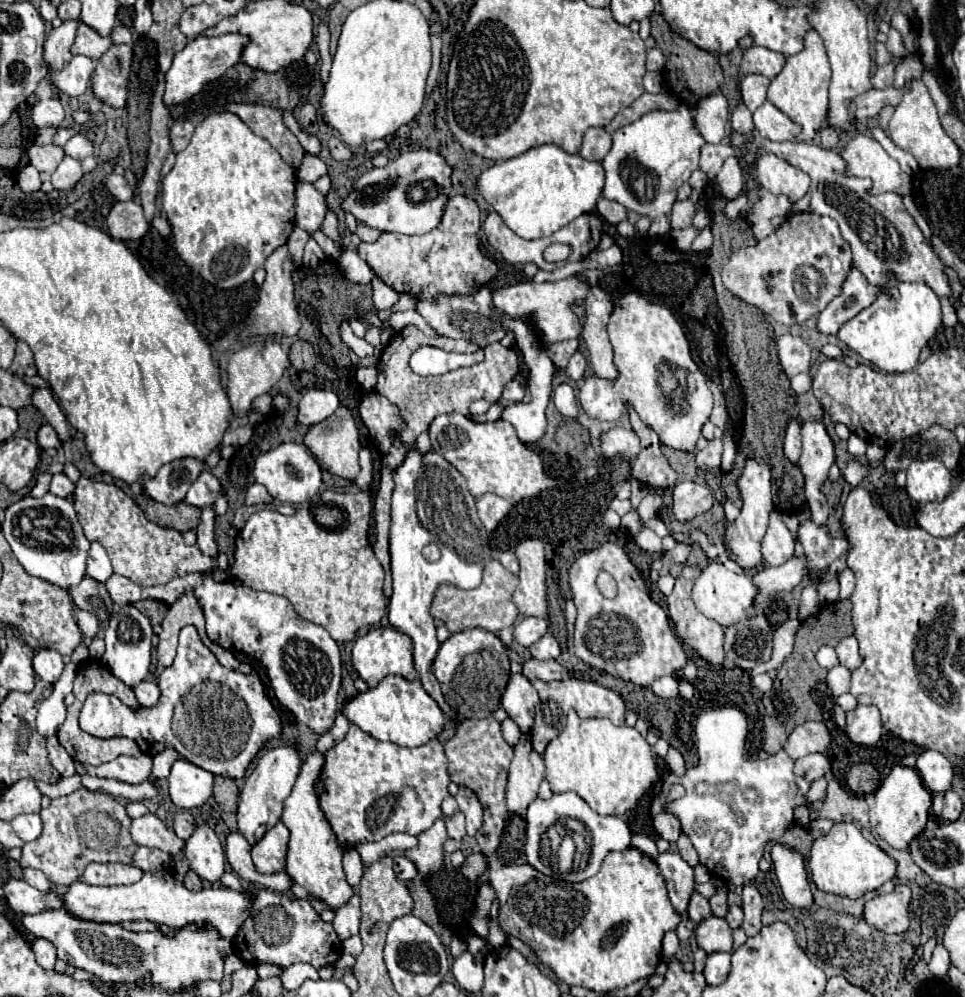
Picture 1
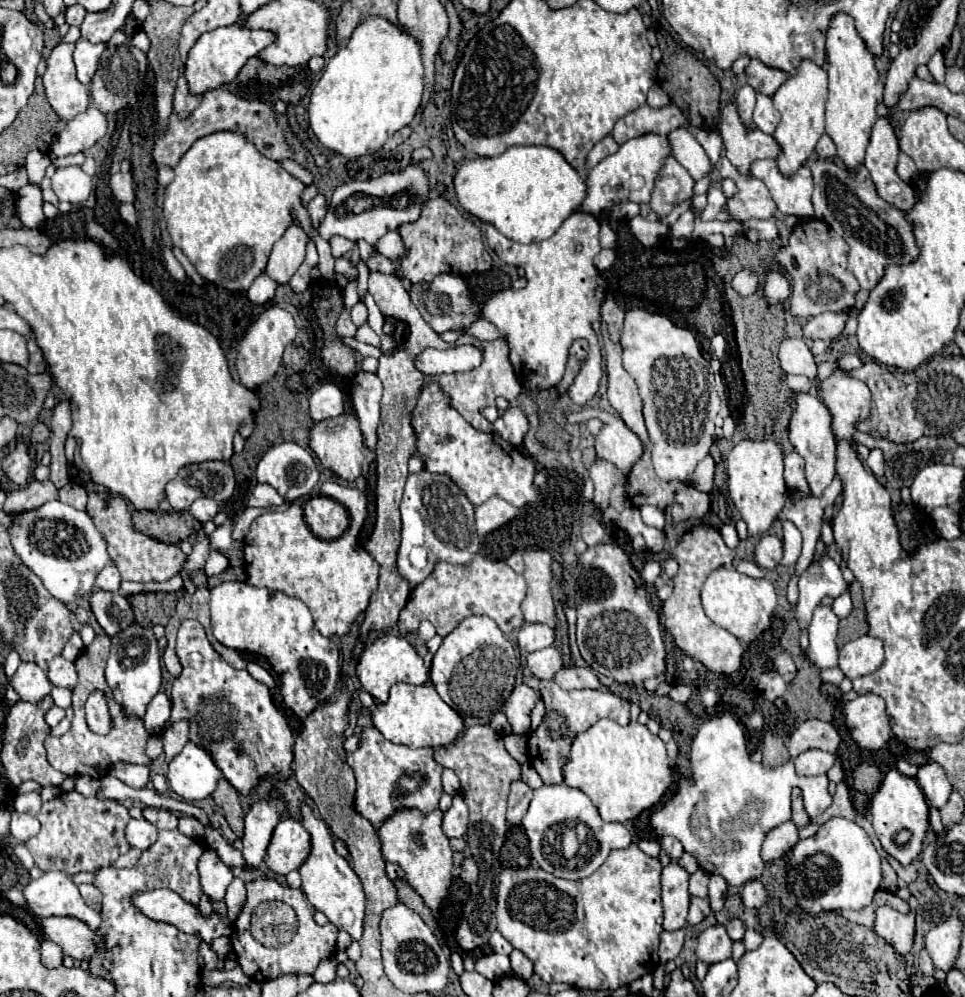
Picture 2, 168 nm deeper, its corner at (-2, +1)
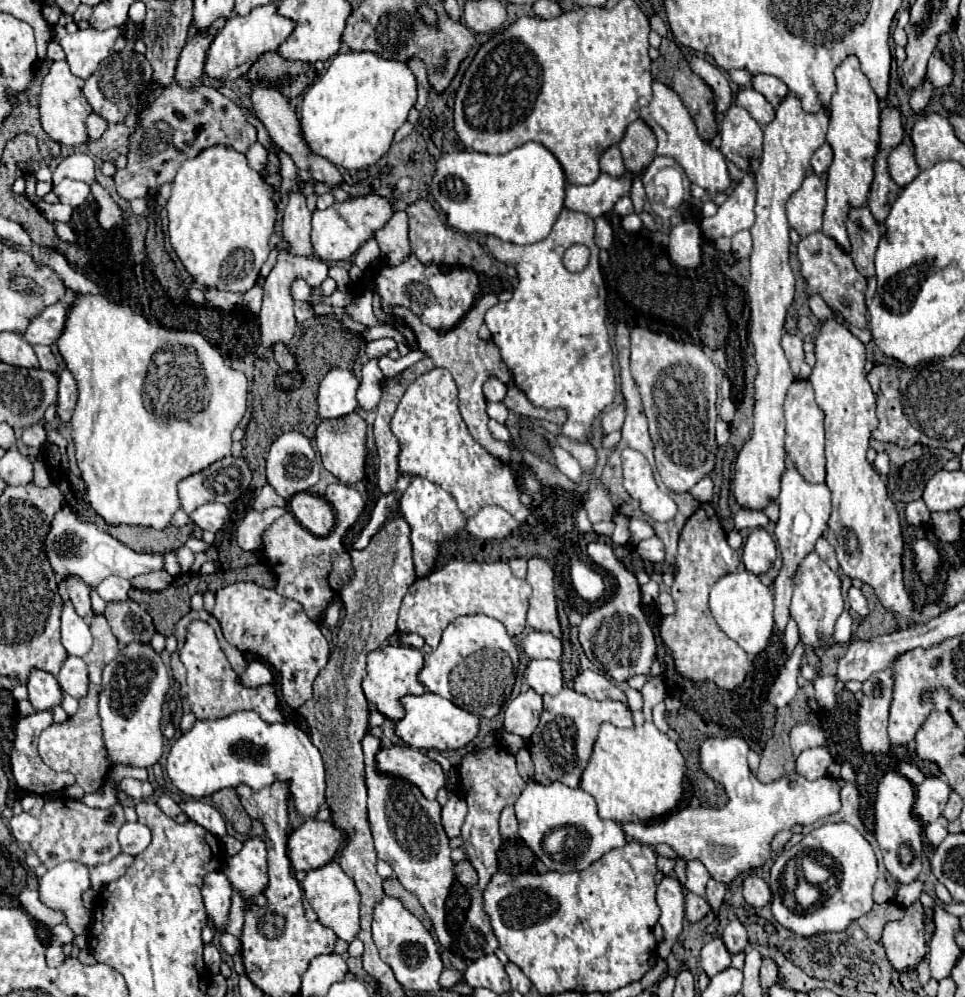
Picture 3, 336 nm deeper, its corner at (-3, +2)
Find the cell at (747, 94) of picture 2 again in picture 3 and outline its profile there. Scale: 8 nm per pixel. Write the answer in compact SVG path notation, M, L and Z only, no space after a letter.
M730 105L720 127L720 151L738 169L756 173L762 161L762 129L750 113L738 105Z

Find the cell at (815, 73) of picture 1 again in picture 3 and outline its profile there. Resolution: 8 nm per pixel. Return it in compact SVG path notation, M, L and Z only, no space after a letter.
M788 95L776 109L776 117L768 123L764 131L764 155L760 169L754 173L756 177L756 223L752 225L750 233L754 239L754 251L750 255L750 283L748 283L748 299L750 299L750 309L752 309L752 323L750 323L750 341L754 345L754 359L756 359L756 379L754 379L754 431L752 437L744 443L742 451L736 457L734 463L734 497L740 505L750 507L754 511L762 511L770 499L776 499L780 493L780 477L786 470L785 440L785 418L784 418L784 397L788 387L794 381L790 363L780 347L780 337L784 333L784 319L788 313L788 307L792 305L794 299L794 273L790 269L790 225L784 213L784 205L788 197L800 189L806 169L810 169L810 157L818 147L826 143L826 131L828 131L828 113L818 111L818 113L804 113L800 107L800 99L796 95Z

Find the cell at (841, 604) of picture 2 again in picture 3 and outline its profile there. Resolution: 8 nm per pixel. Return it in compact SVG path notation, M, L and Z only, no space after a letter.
M844 611L840 615L840 619L836 621L836 631L834 631L834 643L838 645L850 645L852 641L852 617L848 611Z

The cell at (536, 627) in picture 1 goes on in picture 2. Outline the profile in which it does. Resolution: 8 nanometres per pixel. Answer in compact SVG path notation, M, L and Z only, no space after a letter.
M523 624L519 634L517 634L517 642L521 648L525 648L527 652L535 652L541 648L551 646L555 640L555 634L549 626L545 624Z

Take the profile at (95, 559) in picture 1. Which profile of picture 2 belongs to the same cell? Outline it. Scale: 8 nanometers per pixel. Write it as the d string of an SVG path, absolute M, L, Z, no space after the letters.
M105 566L101 570L101 574L97 576L97 580L95 580L97 588L109 590L109 592L117 592L119 582L121 582L121 574L119 574L119 570L115 566Z

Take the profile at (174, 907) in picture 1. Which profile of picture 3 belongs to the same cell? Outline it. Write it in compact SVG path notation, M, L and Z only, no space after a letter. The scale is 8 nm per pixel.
M206 945L206 955L204 955L204 963L210 969L210 973L220 973L220 953L214 945Z

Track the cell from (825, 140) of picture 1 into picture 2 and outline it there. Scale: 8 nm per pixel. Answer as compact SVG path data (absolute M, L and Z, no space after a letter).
M823 134L823 136L819 138L817 146L815 146L815 152L817 152L819 158L833 158L833 156L837 154L837 148L835 148L833 140L831 140L827 134Z

